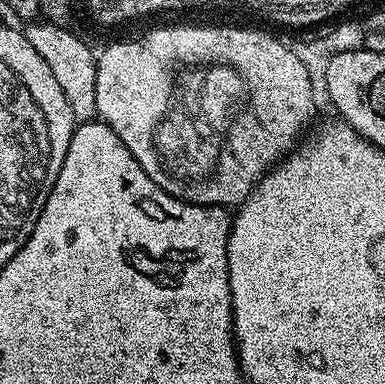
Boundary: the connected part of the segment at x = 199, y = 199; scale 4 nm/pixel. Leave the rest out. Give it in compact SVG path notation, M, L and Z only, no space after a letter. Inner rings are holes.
M230 23L210 24L165 25L162 29L153 29L150 33L135 38L134 41L117 41L114 45L107 46L97 57L97 74L95 75L97 117L112 127L115 135L119 135L119 139L127 147L127 151L131 151L139 167L147 171L149 178L164 193L170 193L171 196L178 197L180 201L186 201L192 205L237 207L252 193L254 187L278 161L288 157L297 148L303 134L314 124L313 112L317 109L316 103L313 102L315 82L309 77L307 68L303 67L303 63L299 61L295 49L289 45L285 46L279 38L264 33L264 28L242 27L240 24Z

